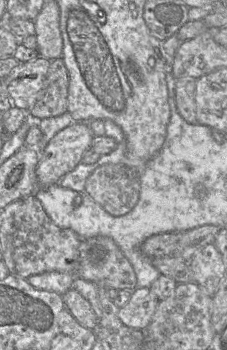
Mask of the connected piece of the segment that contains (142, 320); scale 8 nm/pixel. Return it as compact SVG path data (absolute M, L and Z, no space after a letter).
M137 287L128 303L120 308L119 318L128 327L145 330L157 310L159 300L149 288Z

